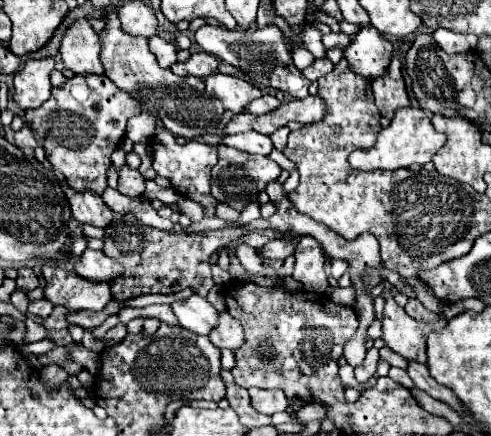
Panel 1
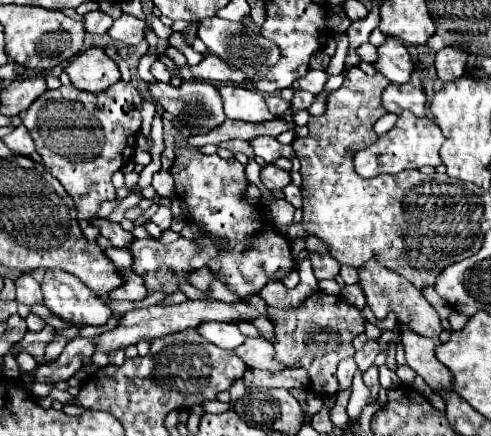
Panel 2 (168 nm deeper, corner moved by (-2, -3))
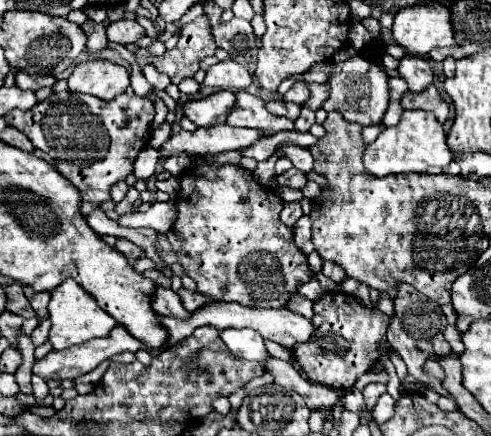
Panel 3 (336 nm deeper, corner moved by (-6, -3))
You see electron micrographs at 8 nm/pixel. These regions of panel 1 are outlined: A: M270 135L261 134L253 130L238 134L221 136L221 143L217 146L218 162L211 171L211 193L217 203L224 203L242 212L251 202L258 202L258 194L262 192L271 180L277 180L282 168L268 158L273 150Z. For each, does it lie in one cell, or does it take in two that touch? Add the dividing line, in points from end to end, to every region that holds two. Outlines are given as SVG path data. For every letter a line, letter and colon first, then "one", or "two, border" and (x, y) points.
A: two, border (220, 143), (248, 153), (261, 154), (267, 157)

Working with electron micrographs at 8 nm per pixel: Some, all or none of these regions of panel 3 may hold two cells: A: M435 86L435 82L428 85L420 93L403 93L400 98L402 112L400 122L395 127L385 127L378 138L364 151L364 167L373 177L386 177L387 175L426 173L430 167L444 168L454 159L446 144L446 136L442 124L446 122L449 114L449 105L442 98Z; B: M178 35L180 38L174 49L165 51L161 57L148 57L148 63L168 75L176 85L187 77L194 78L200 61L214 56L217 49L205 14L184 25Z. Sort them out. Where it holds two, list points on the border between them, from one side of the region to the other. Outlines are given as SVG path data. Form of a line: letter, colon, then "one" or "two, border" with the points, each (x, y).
A: two, border (405, 110), (425, 109), (441, 124)
B: one

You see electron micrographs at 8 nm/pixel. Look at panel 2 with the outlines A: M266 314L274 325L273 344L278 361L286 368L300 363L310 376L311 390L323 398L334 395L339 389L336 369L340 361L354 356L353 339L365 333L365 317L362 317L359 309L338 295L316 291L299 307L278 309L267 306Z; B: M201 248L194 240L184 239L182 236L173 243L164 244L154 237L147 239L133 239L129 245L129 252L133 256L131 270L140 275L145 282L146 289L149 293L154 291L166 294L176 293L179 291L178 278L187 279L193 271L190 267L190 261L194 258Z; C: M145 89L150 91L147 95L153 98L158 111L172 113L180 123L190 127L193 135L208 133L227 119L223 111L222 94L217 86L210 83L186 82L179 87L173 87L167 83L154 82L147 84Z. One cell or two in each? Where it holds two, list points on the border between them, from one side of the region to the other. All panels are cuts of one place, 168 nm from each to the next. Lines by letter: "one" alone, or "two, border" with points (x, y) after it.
A: one
B: one
C: one

